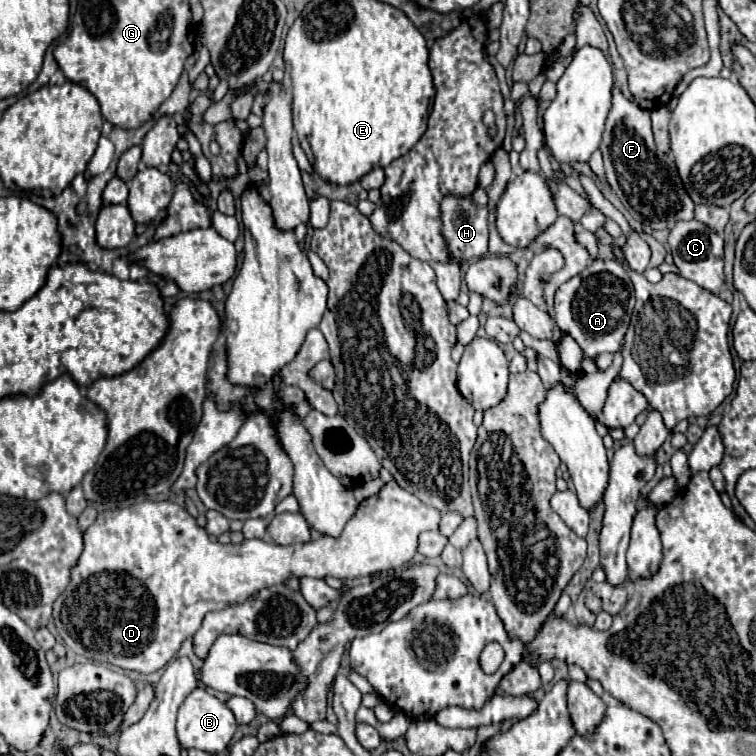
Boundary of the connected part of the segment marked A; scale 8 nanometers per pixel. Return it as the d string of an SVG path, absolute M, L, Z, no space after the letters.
M593 260L581 274L569 278L565 284L561 284L555 292L555 322L563 332L571 332L571 336L575 336L575 340L579 340L579 346L583 348L583 352L587 352L589 358L597 358L601 352L617 352L623 336L629 328L629 318L635 306L635 290L633 284L625 272L625 268L615 262L615 260Z

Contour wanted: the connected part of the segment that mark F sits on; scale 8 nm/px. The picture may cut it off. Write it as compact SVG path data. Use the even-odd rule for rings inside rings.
M619 88L613 90L613 108L607 116L603 142L601 142L605 176L611 184L617 198L629 210L635 222L645 228L673 228L679 220L693 218L693 200L683 188L683 182L677 174L675 162L667 154L657 154L649 112L639 108L635 102L629 102Z

